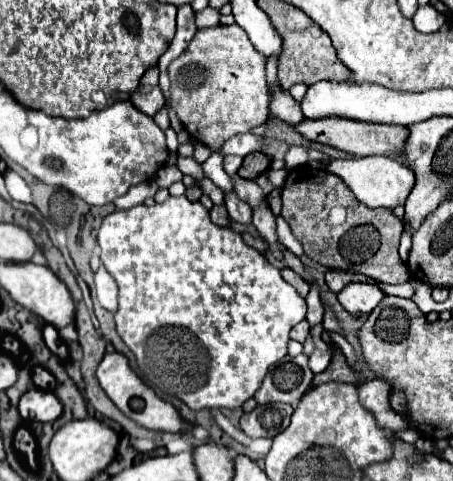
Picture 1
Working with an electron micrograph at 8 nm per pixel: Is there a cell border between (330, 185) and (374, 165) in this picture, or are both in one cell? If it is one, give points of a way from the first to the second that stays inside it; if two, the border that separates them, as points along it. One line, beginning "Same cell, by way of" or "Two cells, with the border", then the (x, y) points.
Two cells, with the border (325, 169), (327, 172), (332, 172), (341, 177), (345, 184), (353, 191), (355, 198), (365, 204), (365, 206), (372, 209), (390, 208), (393, 211)

